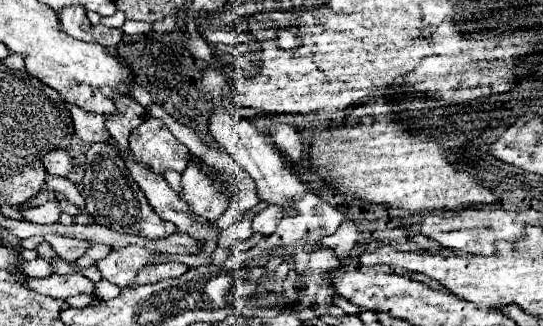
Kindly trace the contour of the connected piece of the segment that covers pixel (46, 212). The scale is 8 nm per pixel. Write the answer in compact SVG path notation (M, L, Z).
M51 201L33 209L23 209L21 213L27 221L33 221L33 223L57 223L61 209L59 209L59 201Z

